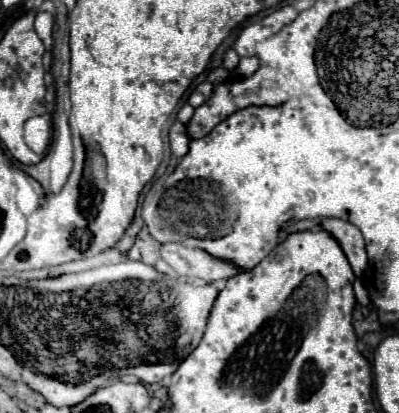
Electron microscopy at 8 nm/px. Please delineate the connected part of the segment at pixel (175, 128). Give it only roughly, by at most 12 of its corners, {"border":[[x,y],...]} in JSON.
{"border":[[175,121],[169,129],[173,155],[187,153],[189,137],[183,123]]}

